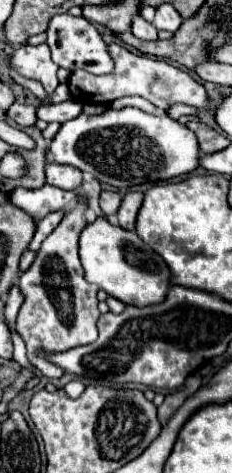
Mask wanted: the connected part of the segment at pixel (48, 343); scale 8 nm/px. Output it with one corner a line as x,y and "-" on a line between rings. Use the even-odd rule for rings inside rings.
78,195
74,209
64,213
60,225
44,239
30,269
20,275
18,287
20,293
24,295
24,303
18,313
16,331
26,341
28,359
32,361
32,365
48,378
60,378
64,372
44,359
36,359
34,349
66,351
78,345
92,343
98,337
96,329
96,319
100,317
100,311
96,307
98,285
90,285
84,279
84,269
78,259
78,237
86,225
84,219
86,209
88,209
88,199
84,195

